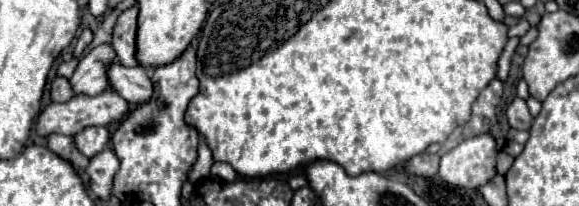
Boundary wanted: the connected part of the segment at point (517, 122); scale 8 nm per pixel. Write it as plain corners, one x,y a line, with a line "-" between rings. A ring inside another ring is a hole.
515,98
509,106
507,106
507,120
509,120
509,126
511,128
517,128
517,130
529,130
531,128
531,114
529,114
529,108
525,104
525,100
521,98

